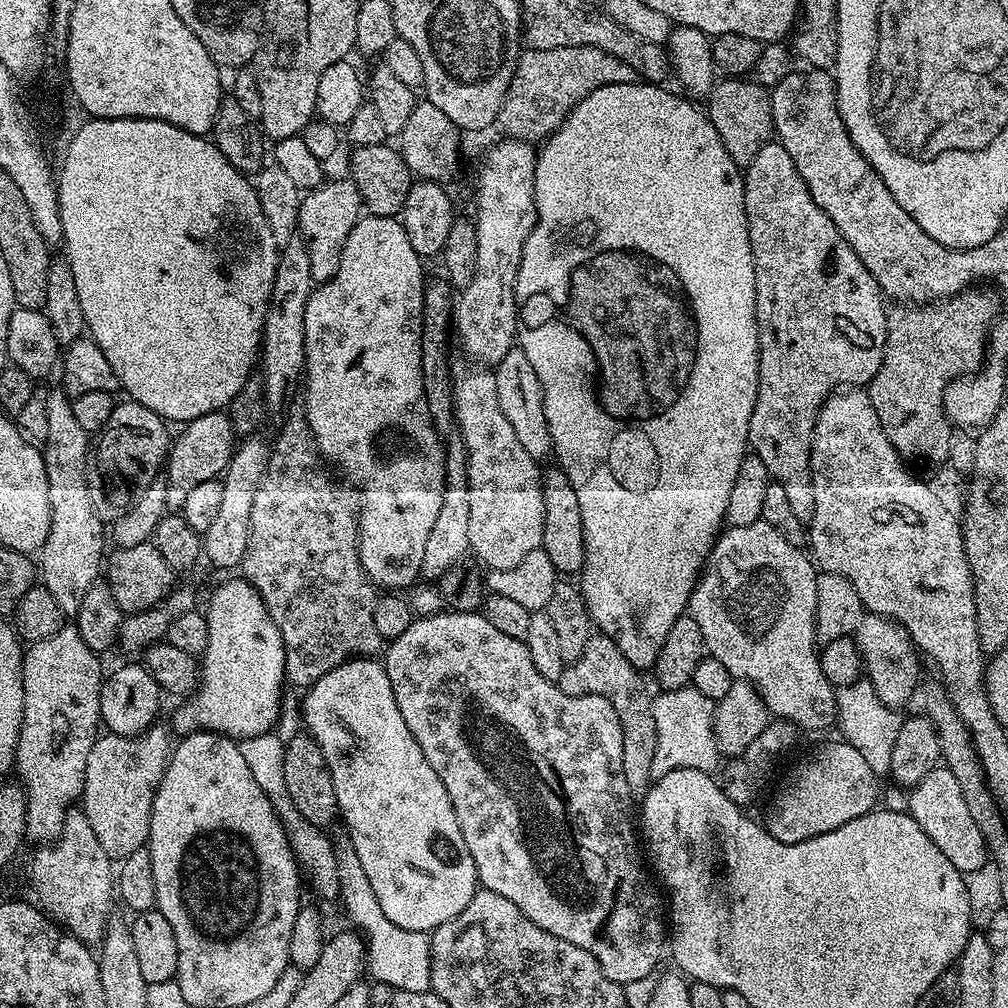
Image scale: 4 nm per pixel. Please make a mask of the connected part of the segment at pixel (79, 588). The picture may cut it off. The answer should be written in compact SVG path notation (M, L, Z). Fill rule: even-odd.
M63 390L49 391L46 398L47 437L43 446L46 478L50 486L48 499L48 537L38 553L38 580L58 602L65 617L75 617L90 582L101 575L106 560L106 524L98 518L86 482L86 465L90 434L74 418L73 401Z

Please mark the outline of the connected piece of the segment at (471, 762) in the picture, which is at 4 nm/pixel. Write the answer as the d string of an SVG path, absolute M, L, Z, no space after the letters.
M443 610L433 616L421 616L413 619L409 628L391 640L387 648L383 653L382 663L386 674L390 678L390 686L394 690L394 702L398 702L398 710L402 710L402 719L406 721L406 726L410 726L410 734L414 734L418 746L422 746L422 754L426 754L426 762L430 762L434 774L438 774L438 778L442 778L442 786L446 786L446 794L454 806L454 814L458 818L462 838L466 838L466 850L470 850L470 858L474 858L476 879L479 887L490 890L494 894L502 894L502 898L514 902L514 906L518 906L518 910L522 910L522 914L526 914L526 918L530 918L530 922L534 922L534 926L542 926L542 930L554 934L554 938L566 938L566 942L574 942L574 946L582 946L582 950L594 954L594 958L598 962L598 966L602 966L602 974L606 974L606 978L626 985L635 982L637 978L652 976L655 973L656 963L660 960L660 955L663 952L665 955L666 952L666 912L662 907L661 893L658 891L657 885L646 867L645 857L644 860L640 857L641 845L638 843L638 828L637 825L636 828L632 825L632 816L634 820L634 808L632 812L634 797L630 794L630 786L626 786L626 774L622 770L622 726L618 722L618 714L614 710L614 706L610 702L606 702L606 698L601 696L571 696L560 689L559 683L542 678L542 674L538 674L538 666L534 666L534 662L530 660L530 650L525 646L524 641L518 638L510 638L507 634L501 634L494 626L490 626L488 619L479 611L454 612Z

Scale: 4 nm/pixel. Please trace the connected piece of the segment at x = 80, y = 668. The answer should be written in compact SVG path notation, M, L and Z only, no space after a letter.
M65 623L63 628L58 630L58 634L50 634L50 638L42 638L41 640L33 640L23 649L24 657L24 717L22 718L22 726L20 727L20 737L16 743L16 755L14 757L15 775L20 775L24 789L24 798L26 800L26 826L28 827L27 835L36 839L36 842L51 842L60 835L64 819L67 818L72 804L81 799L84 794L84 779L86 778L86 758L90 758L90 750L92 743L98 739L98 731L102 721L100 719L100 685L102 683L102 672L100 676L100 660L101 657L94 650L90 650L90 646L86 646L86 642L82 642L82 634L78 634L75 623Z

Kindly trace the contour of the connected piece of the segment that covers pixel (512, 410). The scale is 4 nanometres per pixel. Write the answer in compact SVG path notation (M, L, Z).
M513 346L506 358L502 358L502 362L494 366L494 375L498 390L498 406L502 406L502 414L506 414L518 442L522 442L530 458L538 462L544 462L547 456L549 459L553 455L553 450L550 426L546 426L546 406L542 402L542 382L538 382L538 373L535 372L530 358L526 358L521 348Z

